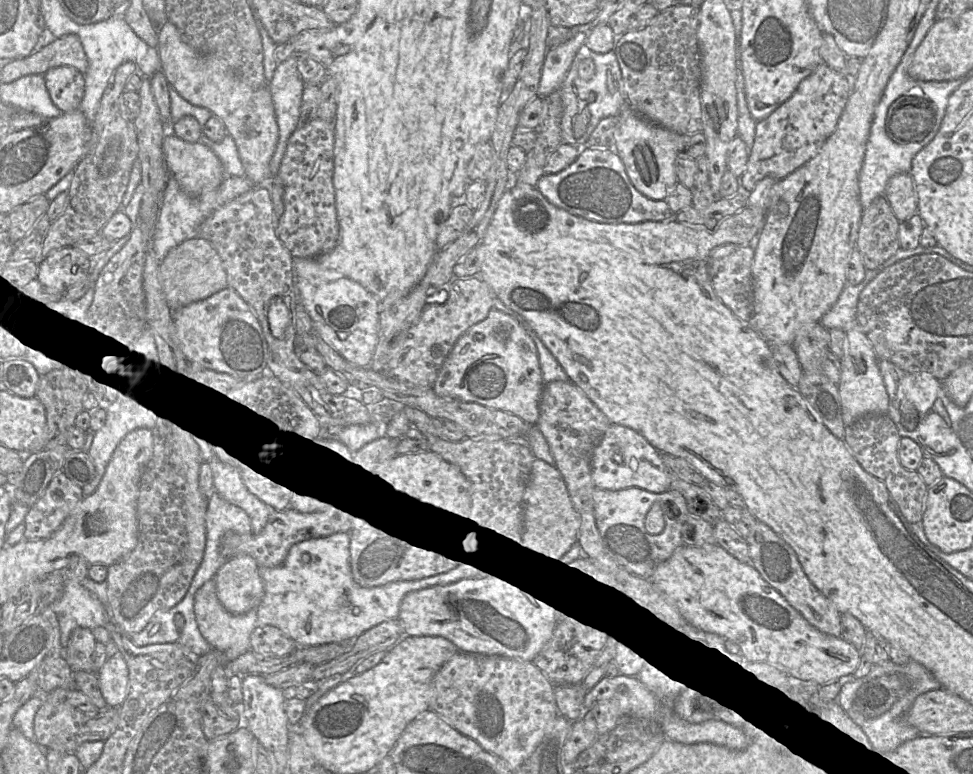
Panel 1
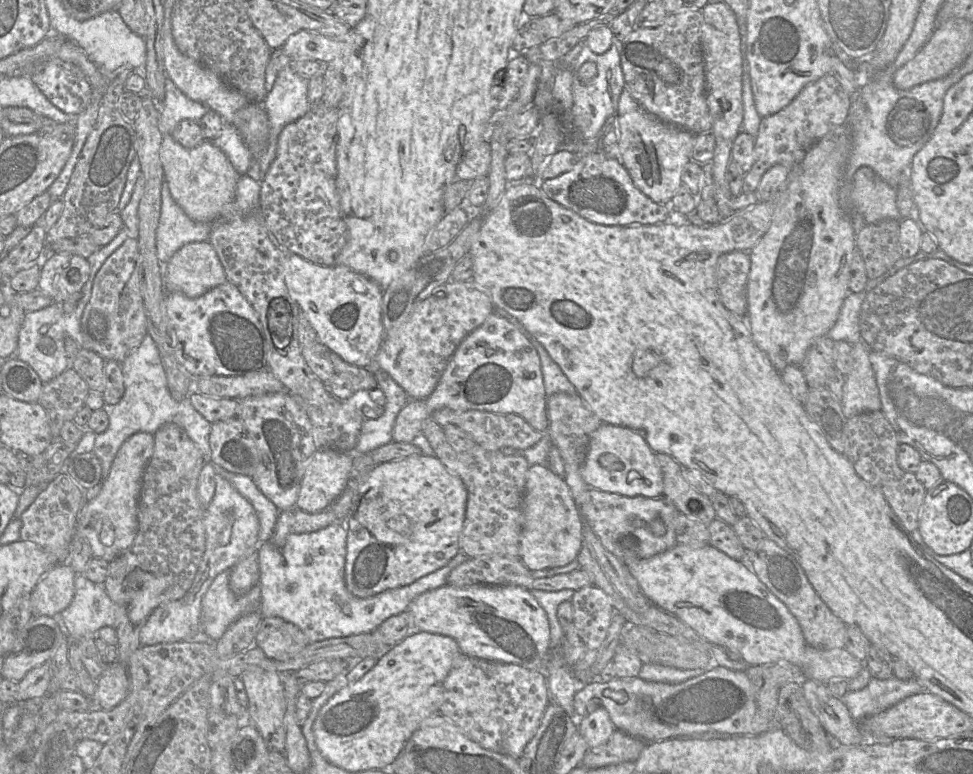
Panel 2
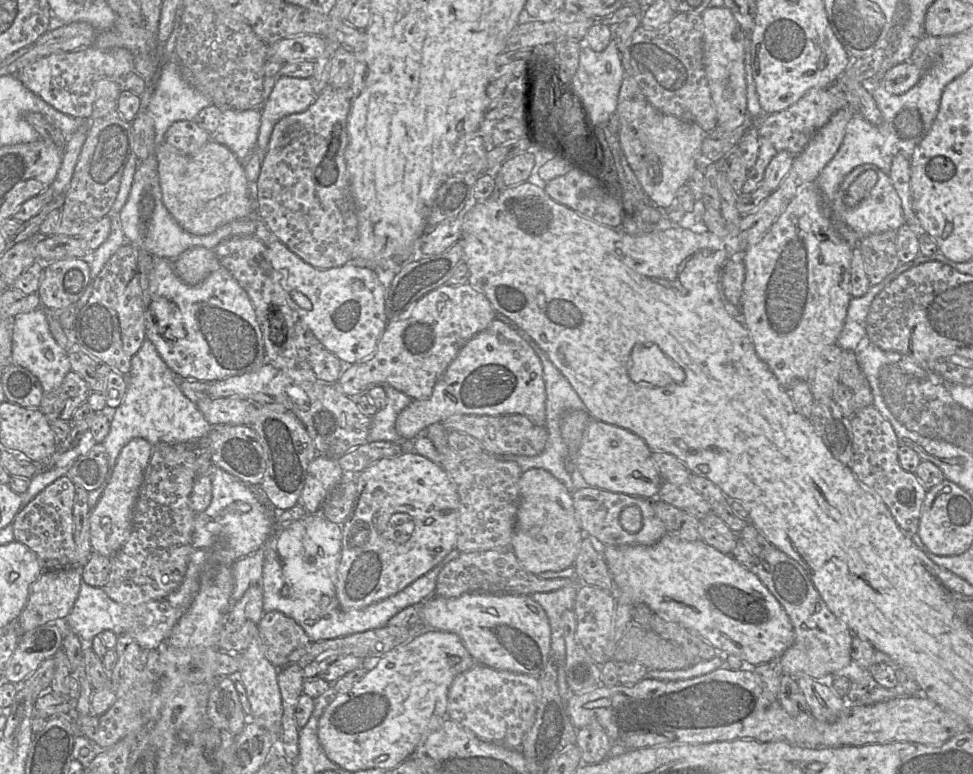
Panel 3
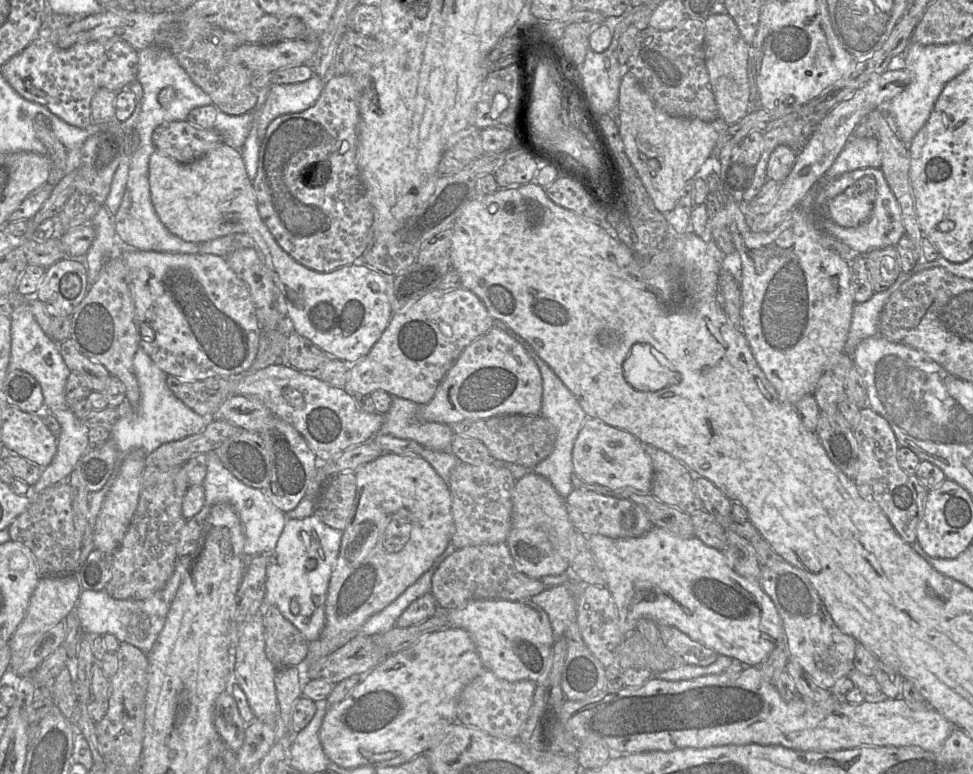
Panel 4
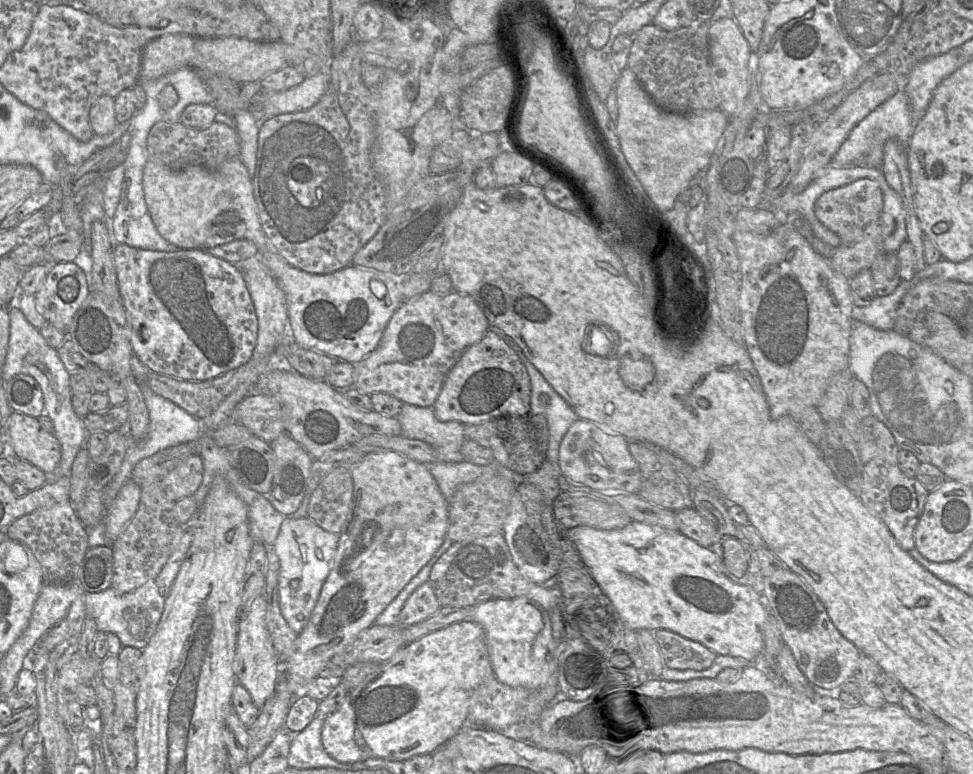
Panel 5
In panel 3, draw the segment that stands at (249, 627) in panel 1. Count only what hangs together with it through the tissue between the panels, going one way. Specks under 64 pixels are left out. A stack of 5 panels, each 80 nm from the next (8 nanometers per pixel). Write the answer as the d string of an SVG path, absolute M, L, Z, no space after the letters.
M264 548L238 559L232 564L234 578L232 603L238 601L251 585L261 584L263 564Z

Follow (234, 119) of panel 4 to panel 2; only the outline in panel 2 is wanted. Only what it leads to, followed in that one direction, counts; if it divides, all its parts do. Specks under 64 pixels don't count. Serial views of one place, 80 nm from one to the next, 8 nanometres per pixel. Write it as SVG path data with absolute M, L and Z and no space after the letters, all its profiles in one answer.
M223 121L221 134L210 141L226 154L240 176L246 175L254 158L233 125Z

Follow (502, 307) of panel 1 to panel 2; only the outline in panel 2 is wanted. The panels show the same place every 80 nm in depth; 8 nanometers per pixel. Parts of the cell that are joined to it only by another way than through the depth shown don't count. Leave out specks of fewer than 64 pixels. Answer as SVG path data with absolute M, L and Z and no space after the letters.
M494 307L493 314L502 317L513 324L535 347L541 363L541 371L543 376L543 384L547 398L553 394L566 393L576 395L577 391L573 384L568 380L566 375L562 372L560 367L552 360L545 348L538 342L538 340L524 327L524 325L507 311Z

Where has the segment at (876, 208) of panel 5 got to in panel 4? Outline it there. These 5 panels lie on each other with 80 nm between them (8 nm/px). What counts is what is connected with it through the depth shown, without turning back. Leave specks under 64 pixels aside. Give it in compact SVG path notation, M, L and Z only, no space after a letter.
M864 176L828 204L830 219L844 228L857 227L871 215L877 192L873 176Z

